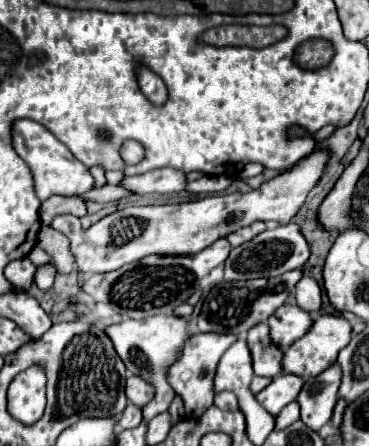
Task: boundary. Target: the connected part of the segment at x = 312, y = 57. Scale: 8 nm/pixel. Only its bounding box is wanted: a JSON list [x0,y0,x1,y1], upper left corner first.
[295,39,335,69]

